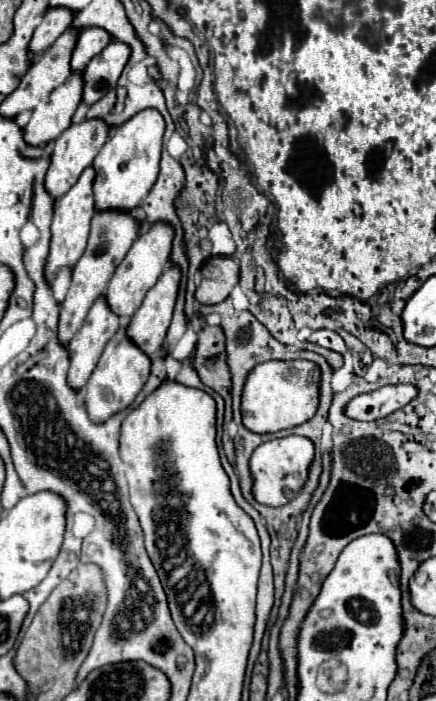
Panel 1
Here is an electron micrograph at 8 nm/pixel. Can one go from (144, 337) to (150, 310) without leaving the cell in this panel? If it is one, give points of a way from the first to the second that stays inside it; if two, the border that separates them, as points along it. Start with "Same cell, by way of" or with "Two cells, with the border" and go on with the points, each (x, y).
Same cell, by way of (143, 324)

